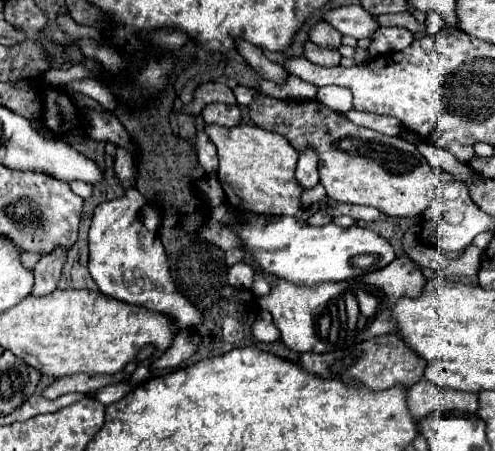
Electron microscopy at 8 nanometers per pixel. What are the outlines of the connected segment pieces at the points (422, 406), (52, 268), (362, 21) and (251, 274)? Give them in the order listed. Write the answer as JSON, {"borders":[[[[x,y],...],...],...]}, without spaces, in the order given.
{"borders":[[[[419,381],[409,389],[407,407],[415,419],[427,417],[439,411],[457,411],[457,413],[477,413],[479,395],[467,391],[447,391],[431,381]]],[[[55,247],[49,255],[43,255],[35,265],[35,289],[33,295],[49,295],[57,289],[57,281],[61,277],[63,265],[67,261],[67,249]]],[[[347,5],[347,7],[335,7],[323,17],[329,25],[333,25],[341,35],[351,35],[355,39],[369,37],[375,29],[377,23],[361,5]]],[[[237,263],[229,269],[229,285],[239,289],[251,289],[251,283],[255,279],[255,269],[247,263]]]]}

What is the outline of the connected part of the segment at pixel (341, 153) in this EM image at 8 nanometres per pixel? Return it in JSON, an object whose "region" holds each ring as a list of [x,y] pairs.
{"region":[[[259,93],[249,105],[249,117],[257,127],[283,135],[295,151],[313,149],[319,159],[321,185],[331,199],[369,205],[385,215],[423,215],[429,207],[429,187],[437,181],[433,167],[415,145],[401,137],[387,137],[373,129],[357,127],[341,113],[311,99],[283,101]]]}

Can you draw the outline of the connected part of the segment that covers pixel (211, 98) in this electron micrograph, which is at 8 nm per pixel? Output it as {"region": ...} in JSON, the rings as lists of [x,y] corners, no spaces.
{"region":[[[205,83],[201,87],[197,87],[195,97],[193,97],[193,109],[199,113],[205,105],[209,103],[227,103],[227,105],[235,105],[235,95],[227,85],[219,85],[219,83]]]}

